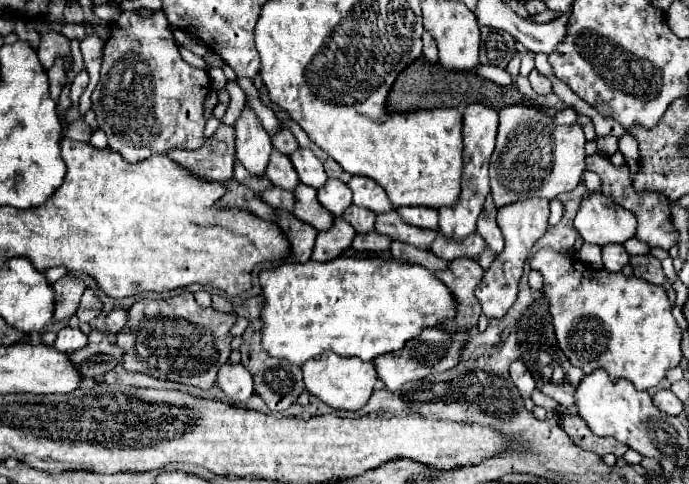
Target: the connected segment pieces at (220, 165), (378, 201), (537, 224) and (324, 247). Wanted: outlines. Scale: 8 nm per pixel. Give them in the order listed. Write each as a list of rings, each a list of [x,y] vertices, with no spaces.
[[[220,125],[200,149],[174,149],[166,155],[202,181],[226,183],[234,175],[234,125]]]
[[[352,177],[348,187],[354,193],[354,203],[358,207],[366,207],[374,213],[386,213],[392,211],[392,203],[386,195],[386,191],[382,191],[382,187],[378,183],[374,183],[368,177]]]
[[[524,199],[518,203],[510,203],[498,209],[498,227],[502,229],[506,247],[500,255],[496,255],[490,269],[484,273],[482,283],[476,287],[476,299],[482,305],[482,313],[488,319],[502,319],[518,295],[518,281],[524,273],[524,263],[530,255],[532,245],[546,235],[548,231],[548,217],[550,217],[550,201],[548,199]]]
[[[336,217],[332,229],[318,233],[312,259],[324,263],[340,257],[346,249],[350,249],[354,235],[356,235],[354,227],[350,227],[350,223],[346,223],[342,217]]]

